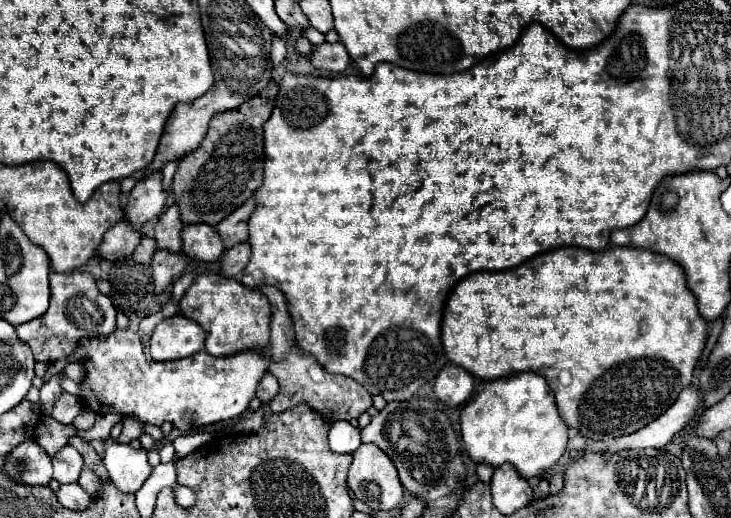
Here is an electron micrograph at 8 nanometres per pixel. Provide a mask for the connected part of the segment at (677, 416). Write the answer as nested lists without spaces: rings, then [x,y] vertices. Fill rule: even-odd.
[[[688,386],[680,392],[678,400],[652,424],[654,428],[642,428],[630,436],[618,438],[606,454],[622,452],[622,450],[634,450],[634,448],[662,448],[666,446],[682,428],[688,424],[688,420],[694,416],[694,412],[700,408],[700,390],[694,386]]]

